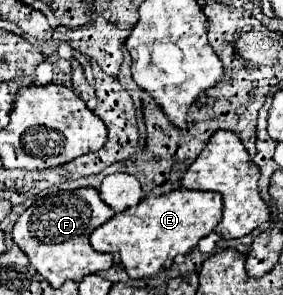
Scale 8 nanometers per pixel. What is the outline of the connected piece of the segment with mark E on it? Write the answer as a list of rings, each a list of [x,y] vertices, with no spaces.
[[[178,188],[162,196],[148,196],[140,204],[126,208],[124,212],[114,214],[106,224],[96,228],[90,234],[90,244],[98,252],[116,252],[120,254],[120,260],[128,272],[130,278],[144,278],[144,276],[154,276],[166,266],[166,260],[174,260],[178,254],[188,254],[200,238],[208,236],[216,224],[222,218],[222,194],[216,192],[198,192],[198,190],[186,190]]]

